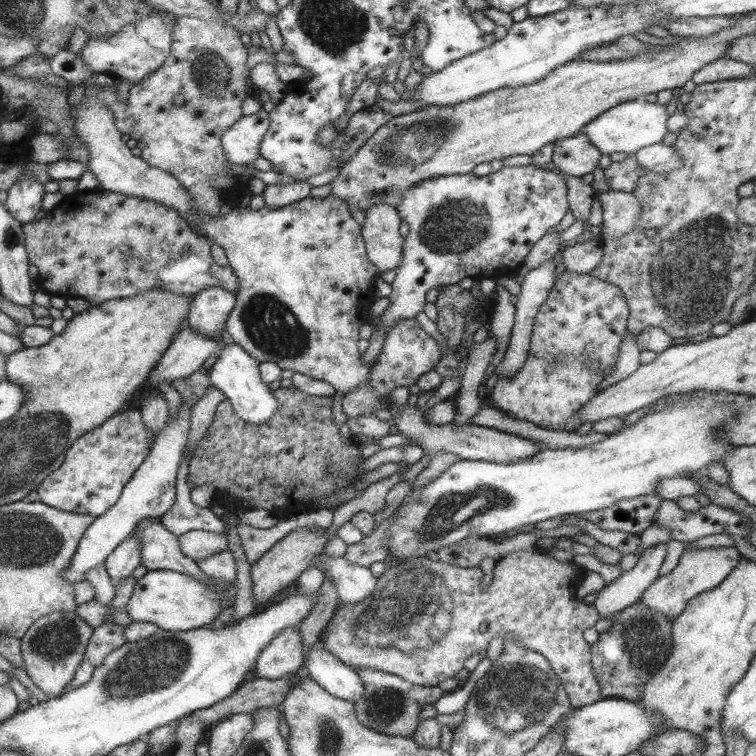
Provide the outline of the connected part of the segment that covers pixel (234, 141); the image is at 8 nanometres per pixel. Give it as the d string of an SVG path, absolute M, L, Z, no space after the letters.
M261 108L257 113L239 118L222 136L222 145L231 164L252 166L260 154L261 142L271 124L271 115Z

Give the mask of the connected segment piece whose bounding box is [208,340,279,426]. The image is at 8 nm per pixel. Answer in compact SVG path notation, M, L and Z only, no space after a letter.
M227 341L216 360L209 370L211 385L218 388L226 399L232 404L236 415L244 422L250 422L254 426L264 424L271 420L279 412L279 400L276 396L270 396L270 390L262 384L263 376L259 370L259 362L248 351L245 351L239 343Z

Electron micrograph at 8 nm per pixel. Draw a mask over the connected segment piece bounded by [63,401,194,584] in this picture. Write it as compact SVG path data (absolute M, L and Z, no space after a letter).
M182 401L178 414L169 417L166 426L160 430L160 434L158 434L158 438L156 438L148 456L123 488L117 505L112 506L102 516L96 517L96 520L87 528L82 540L79 541L78 550L72 558L70 568L63 574L68 582L74 582L75 584L85 580L85 574L92 568L106 562L114 549L120 546L128 538L128 535L135 532L135 528L141 520L152 517L160 518L164 515L164 512L167 512L174 505L177 496L176 472L178 472L183 454L185 454L184 447L186 447L186 441L188 441L192 409L194 409L194 404Z

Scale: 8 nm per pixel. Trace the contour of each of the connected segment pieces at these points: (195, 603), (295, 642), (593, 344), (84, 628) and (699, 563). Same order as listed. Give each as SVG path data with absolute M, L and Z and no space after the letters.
M149 570L135 584L124 610L133 622L151 622L162 630L182 631L199 629L218 618L223 606L234 601L236 586L225 580L203 580L180 571Z
M300 624L282 630L275 640L268 644L255 662L253 677L280 679L299 671L302 666L302 640Z
M565 270L535 316L528 361L518 373L510 377L497 375L492 402L497 409L513 418L546 429L575 432L584 424L584 420L579 418L580 412L600 394L599 385L604 380L604 368L619 362L619 350L628 330L628 319L627 297L615 283L604 282L591 273L572 274Z
M53 612L40 617L22 640L25 670L30 680L49 698L62 696L75 680L94 632L94 627L75 612Z
M716 547L703 549L686 549L679 559L677 566L667 575L659 576L644 591L640 601L648 608L660 611L674 620L687 608L691 598L698 597L700 593L715 589L739 564L742 556L736 547Z

